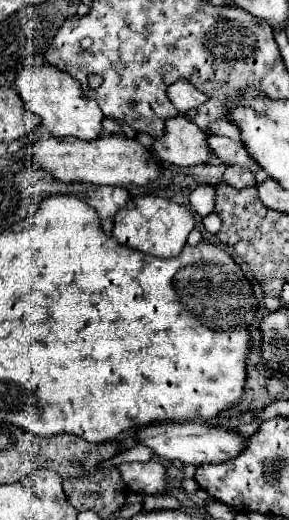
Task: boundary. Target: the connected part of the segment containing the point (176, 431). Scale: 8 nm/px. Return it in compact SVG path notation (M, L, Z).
M162 423L162 425L148 425L138 431L138 443L150 447L158 457L168 461L184 461L190 465L204 465L204 463L222 463L228 459L238 457L238 453L246 447L246 439L238 435L236 429L222 429L222 427L208 427L200 423Z

